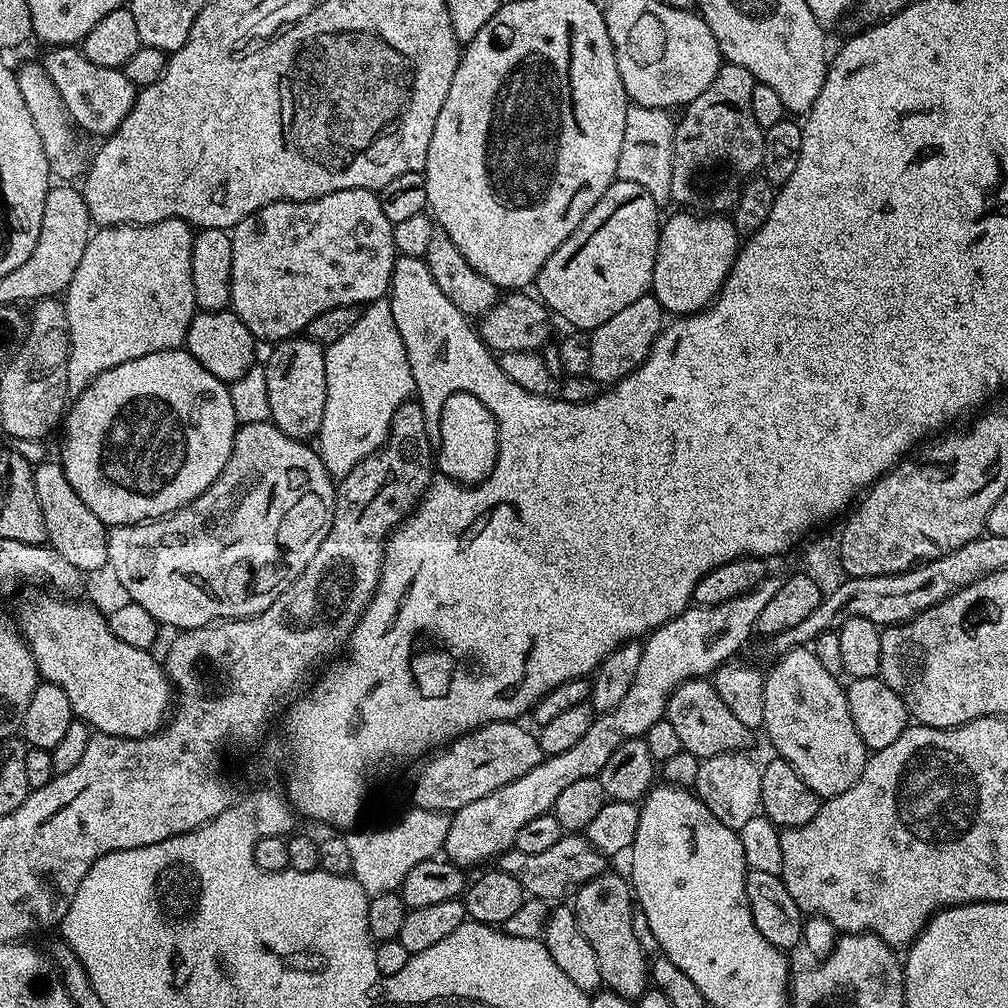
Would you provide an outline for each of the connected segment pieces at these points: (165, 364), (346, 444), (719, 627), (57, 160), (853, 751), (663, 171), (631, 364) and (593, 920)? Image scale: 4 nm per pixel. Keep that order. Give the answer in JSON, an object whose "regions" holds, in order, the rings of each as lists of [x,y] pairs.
{"regions":[[[[186,350],[146,354],[146,358],[134,358],[130,362],[122,362],[122,366],[114,366],[114,370],[106,370],[71,401],[62,424],[64,449],[61,450],[58,460],[64,466],[66,478],[70,478],[70,486],[74,486],[78,498],[82,498],[82,502],[86,502],[86,506],[90,506],[90,510],[94,510],[94,514],[98,514],[98,518],[106,526],[151,522],[171,516],[178,509],[185,508],[191,500],[202,495],[216,481],[218,474],[222,474],[222,466],[226,466],[230,458],[238,421],[228,390],[229,385],[225,381],[214,378],[214,374],[206,371]]],[[[387,299],[374,300],[361,311],[358,322],[338,338],[338,342],[324,348],[326,362],[326,410],[318,433],[318,451],[326,470],[334,478],[343,478],[370,454],[388,441],[388,431],[397,410],[414,396],[416,383],[406,358],[406,346],[398,326],[394,326],[394,310]]],[[[765,578],[758,588],[738,598],[730,598],[730,602],[690,606],[661,628],[648,633],[642,644],[638,674],[634,674],[634,682],[621,704],[608,713],[597,715],[590,730],[586,730],[586,735],[576,745],[570,746],[570,750],[557,756],[545,756],[541,764],[534,766],[530,774],[522,774],[518,782],[506,782],[502,790],[494,790],[494,794],[486,794],[486,798],[478,798],[462,806],[462,810],[451,813],[443,855],[453,864],[471,870],[475,864],[495,861],[513,847],[518,830],[522,830],[526,822],[538,818],[538,814],[552,812],[558,794],[562,794],[570,782],[599,777],[602,766],[606,766],[610,754],[614,754],[622,742],[641,739],[654,722],[665,719],[668,700],[678,685],[688,680],[711,677],[727,660],[743,653],[740,651],[756,632],[758,614],[762,614],[766,602],[778,594],[779,585],[779,579]]],[[[43,63],[24,64],[21,68],[17,67],[15,73],[18,90],[22,90],[22,98],[26,98],[26,110],[30,110],[30,118],[34,118],[34,126],[42,138],[42,150],[46,150],[49,173],[60,182],[75,181],[75,176],[76,179],[83,177],[90,163],[89,141],[72,123],[72,117],[64,109],[64,103],[60,100],[54,82],[46,74]]],[[[808,646],[790,650],[775,663],[772,669],[767,669],[764,678],[766,718],[762,729],[763,735],[768,735],[768,740],[776,751],[773,753],[779,759],[790,762],[798,778],[802,778],[802,782],[806,782],[806,786],[810,786],[810,790],[814,790],[818,797],[837,796],[850,790],[850,786],[854,786],[854,782],[858,782],[862,774],[870,749],[864,745],[858,729],[854,727],[854,718],[850,718],[845,685],[840,685],[838,677],[823,668],[822,662],[818,662],[818,658]]],[[[632,104],[626,110],[626,130],[622,130],[622,150],[618,153],[617,180],[638,182],[654,198],[657,206],[672,200],[672,147],[676,126],[662,108]]],[[[651,294],[638,298],[638,302],[630,302],[626,310],[618,310],[618,314],[610,318],[610,322],[602,322],[602,326],[591,329],[588,375],[602,386],[617,384],[622,378],[629,376],[650,354],[665,323],[665,310]]],[[[605,870],[601,876],[583,884],[574,897],[576,921],[582,934],[586,934],[586,942],[594,946],[598,970],[602,970],[607,991],[616,992],[635,1002],[650,987],[650,960],[642,946],[638,946],[638,938],[634,938],[633,907],[631,883],[612,870]]]]}

